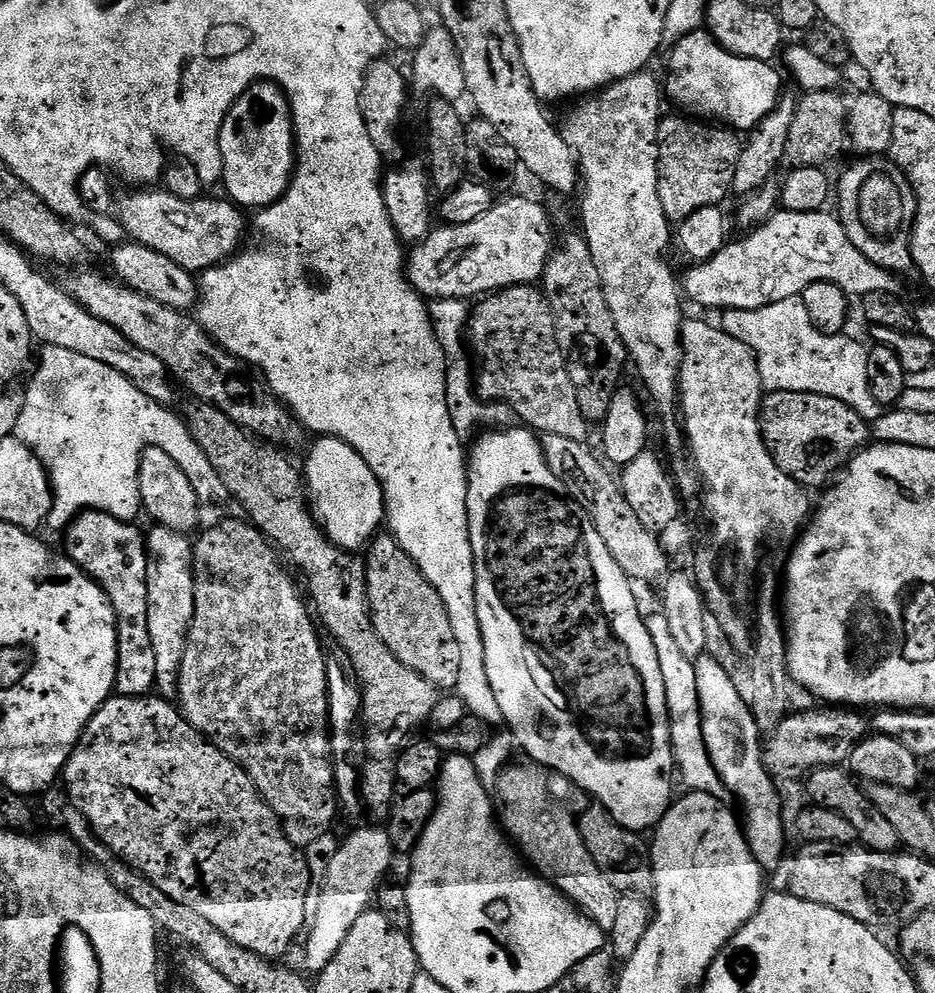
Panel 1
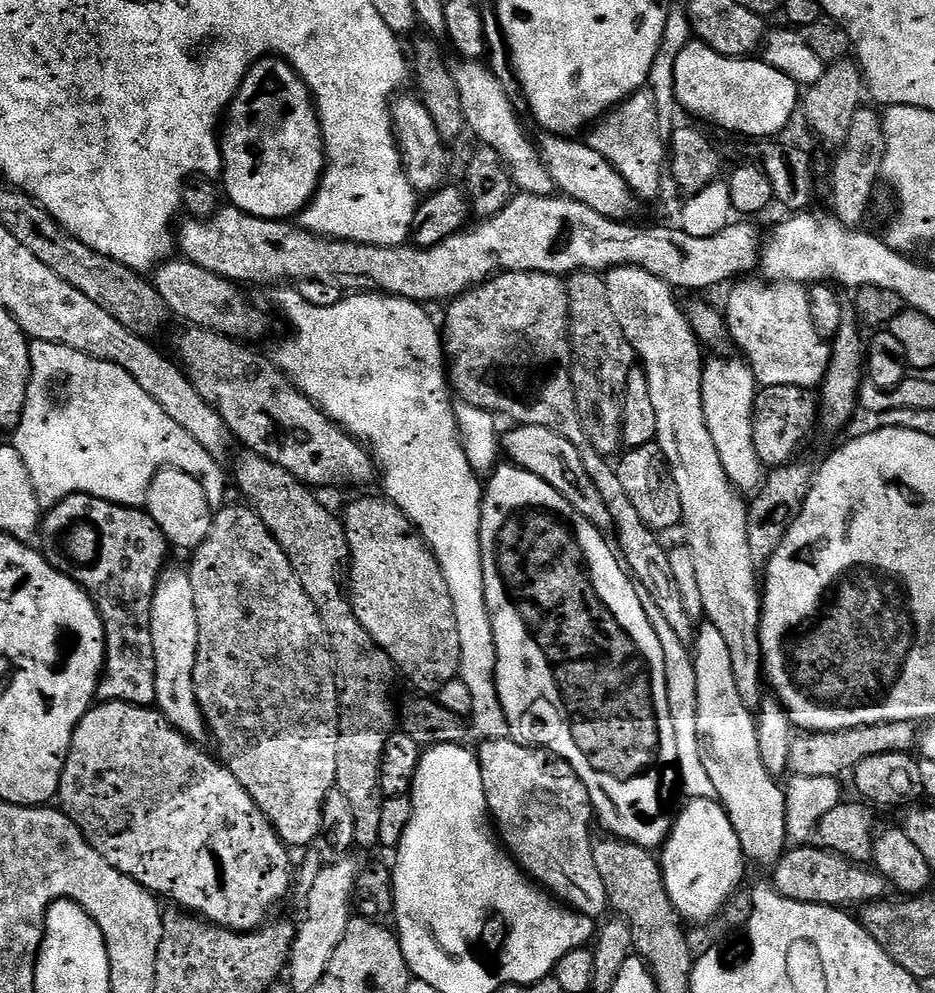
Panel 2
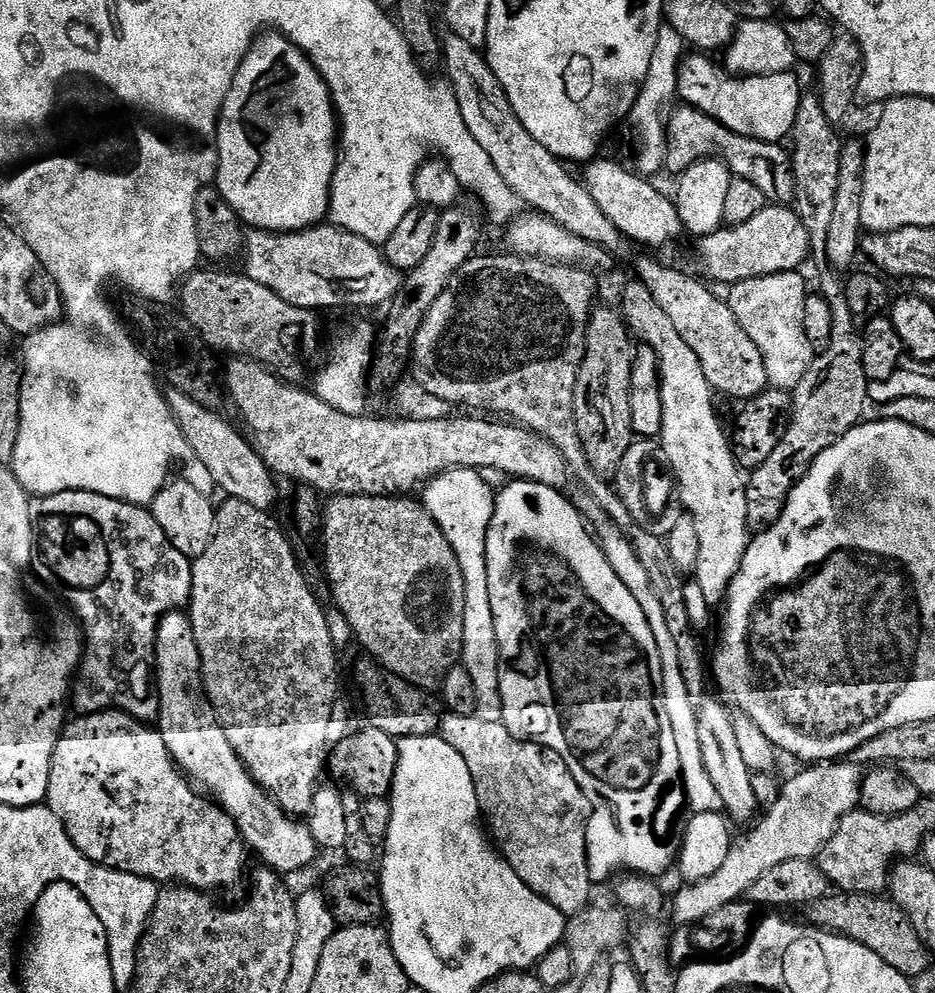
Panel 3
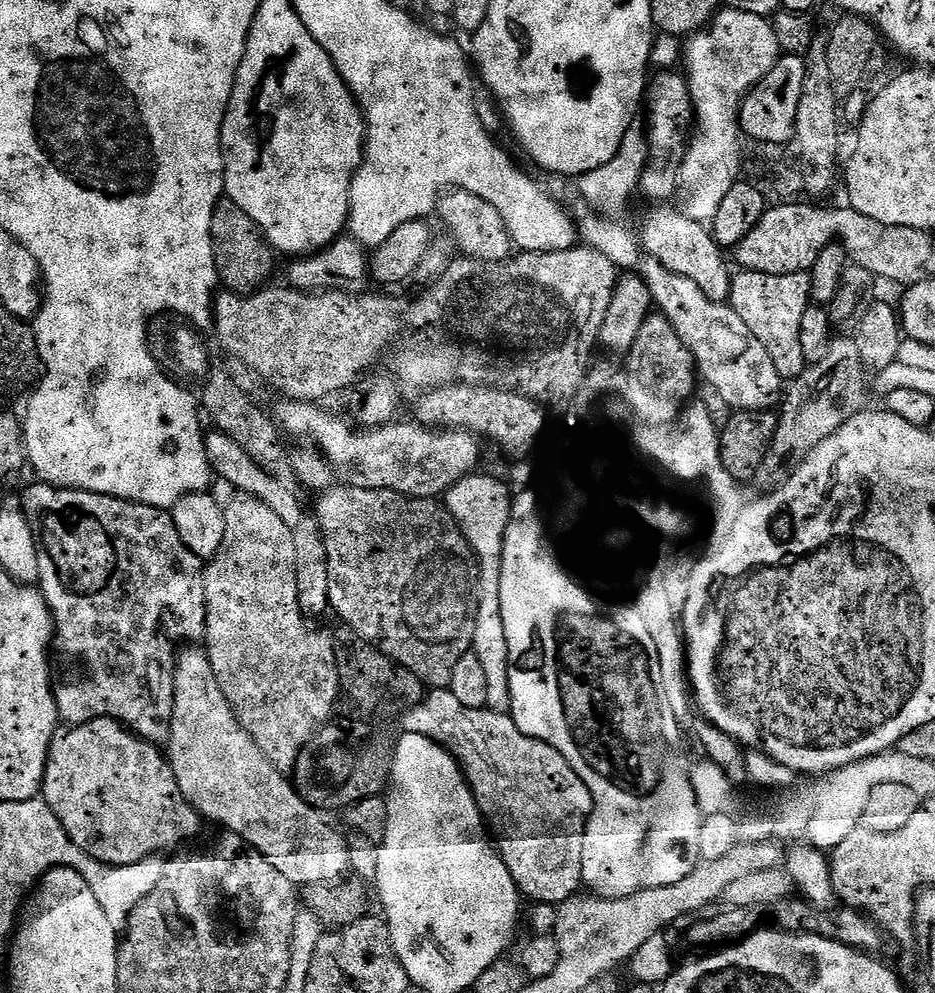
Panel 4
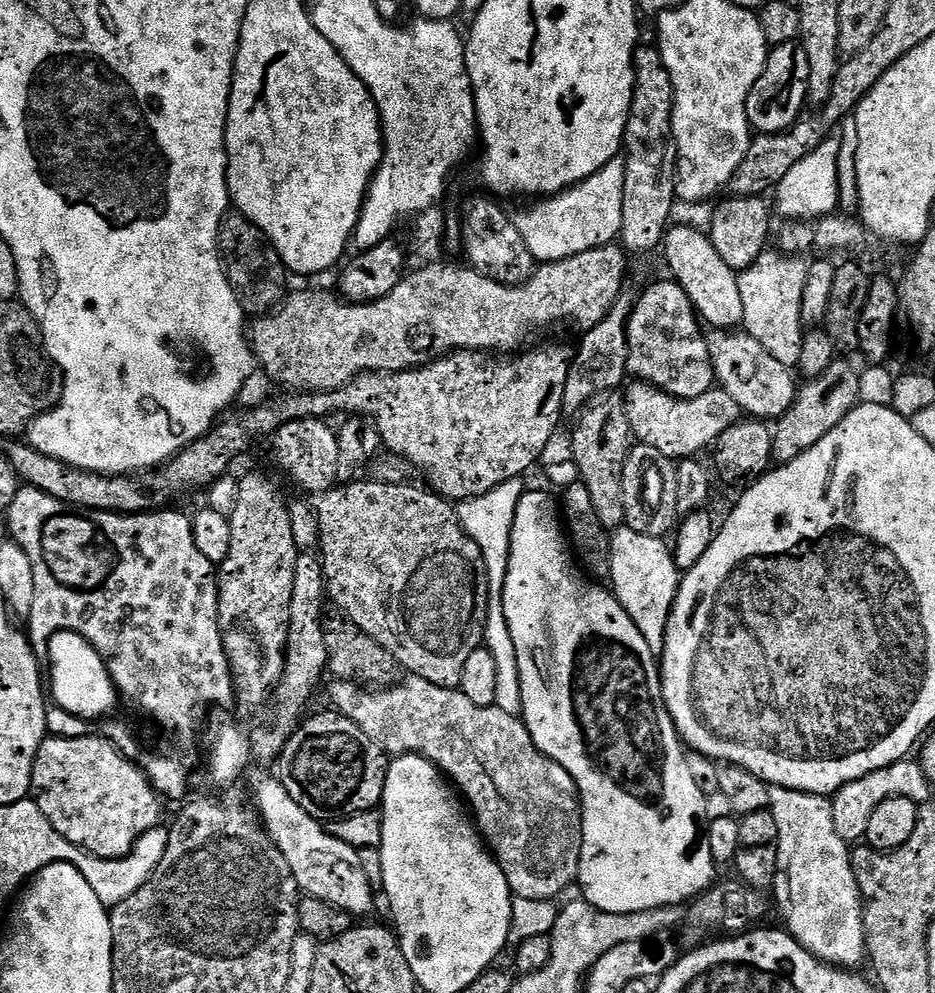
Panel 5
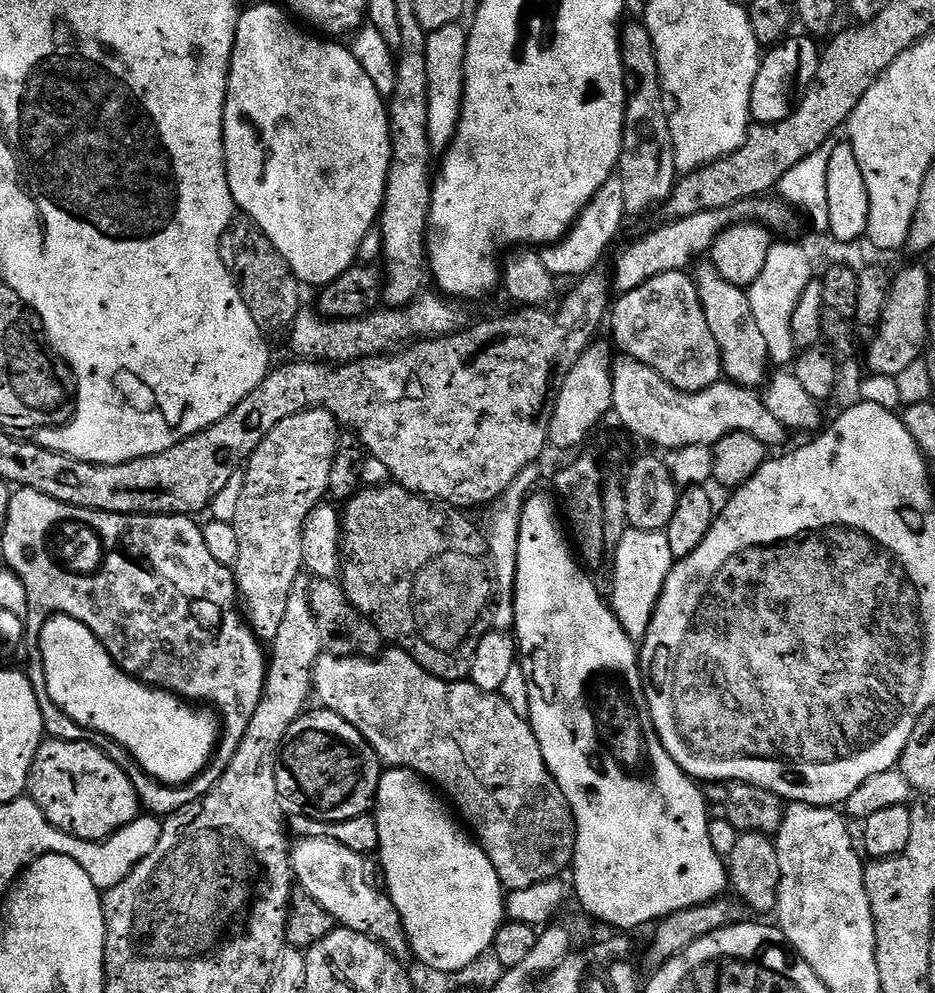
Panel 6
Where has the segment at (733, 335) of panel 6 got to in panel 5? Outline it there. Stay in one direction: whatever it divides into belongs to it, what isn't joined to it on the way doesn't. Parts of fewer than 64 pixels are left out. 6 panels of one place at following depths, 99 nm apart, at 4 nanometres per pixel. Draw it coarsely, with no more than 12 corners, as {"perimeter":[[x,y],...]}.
{"perimeter":[[669,227],[662,253],[701,321],[743,325],[738,273],[707,231]]}

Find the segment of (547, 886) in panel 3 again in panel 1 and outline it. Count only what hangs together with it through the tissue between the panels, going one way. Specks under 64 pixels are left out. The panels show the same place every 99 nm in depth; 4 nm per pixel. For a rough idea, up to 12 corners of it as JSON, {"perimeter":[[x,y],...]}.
{"perimeter":[[509,763],[494,789],[507,839],[604,933],[618,893],[553,773]]}

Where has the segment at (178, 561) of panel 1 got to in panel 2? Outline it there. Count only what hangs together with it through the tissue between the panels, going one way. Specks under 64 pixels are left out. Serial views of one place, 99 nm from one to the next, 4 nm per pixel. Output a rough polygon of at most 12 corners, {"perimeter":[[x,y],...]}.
{"perimeter":[[165,571],[152,599],[155,707],[193,742],[198,614],[188,572]]}

